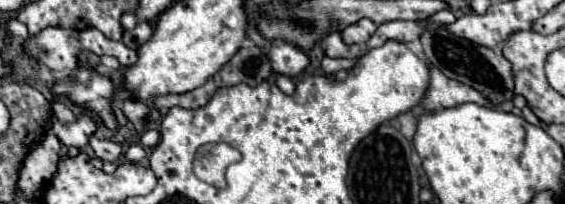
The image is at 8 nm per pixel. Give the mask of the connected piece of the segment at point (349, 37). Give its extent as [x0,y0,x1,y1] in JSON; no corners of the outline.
[342,18,376,44]

